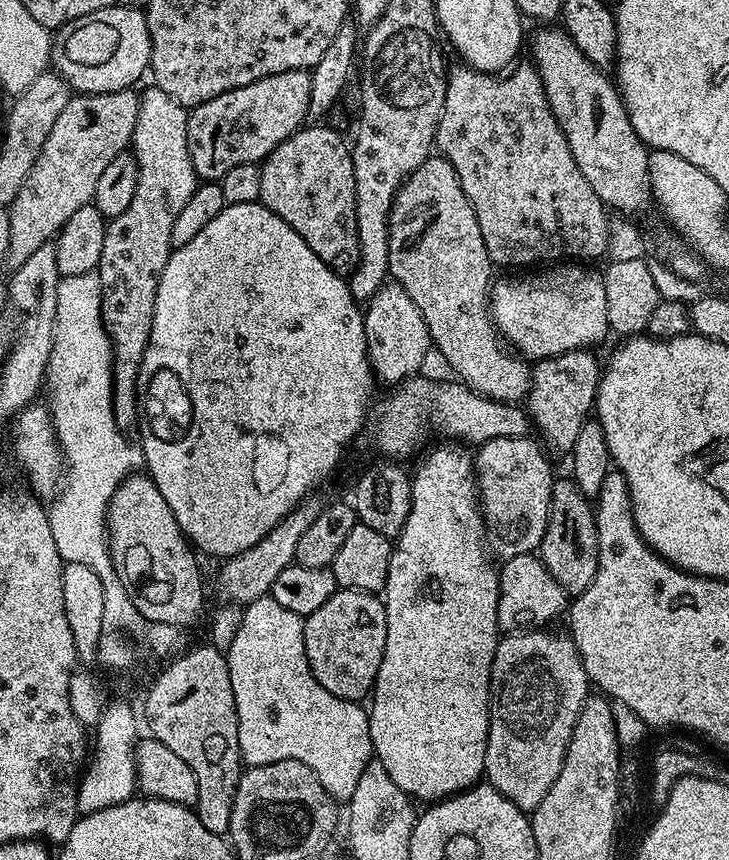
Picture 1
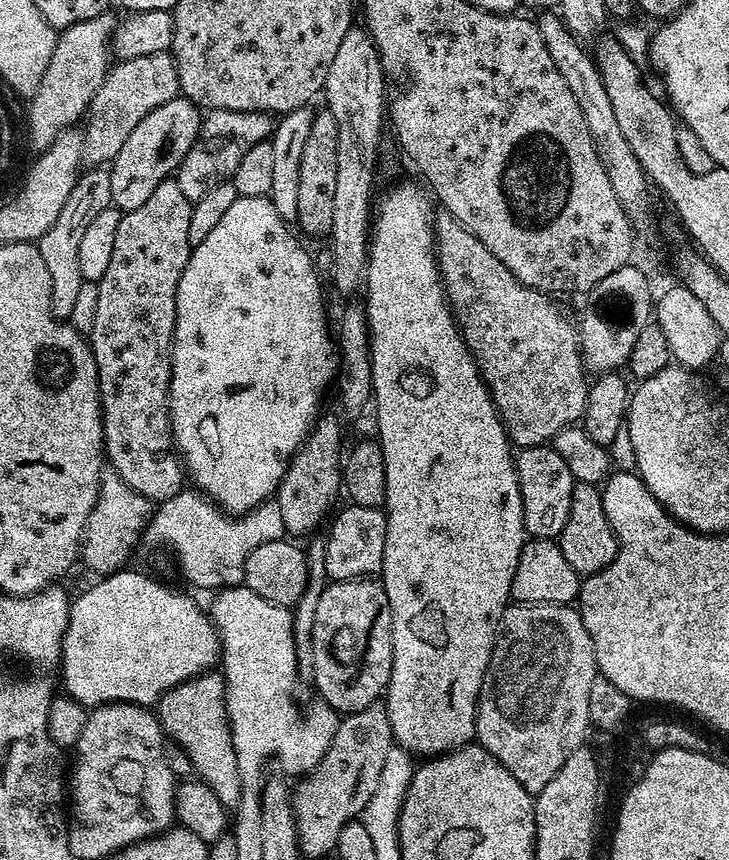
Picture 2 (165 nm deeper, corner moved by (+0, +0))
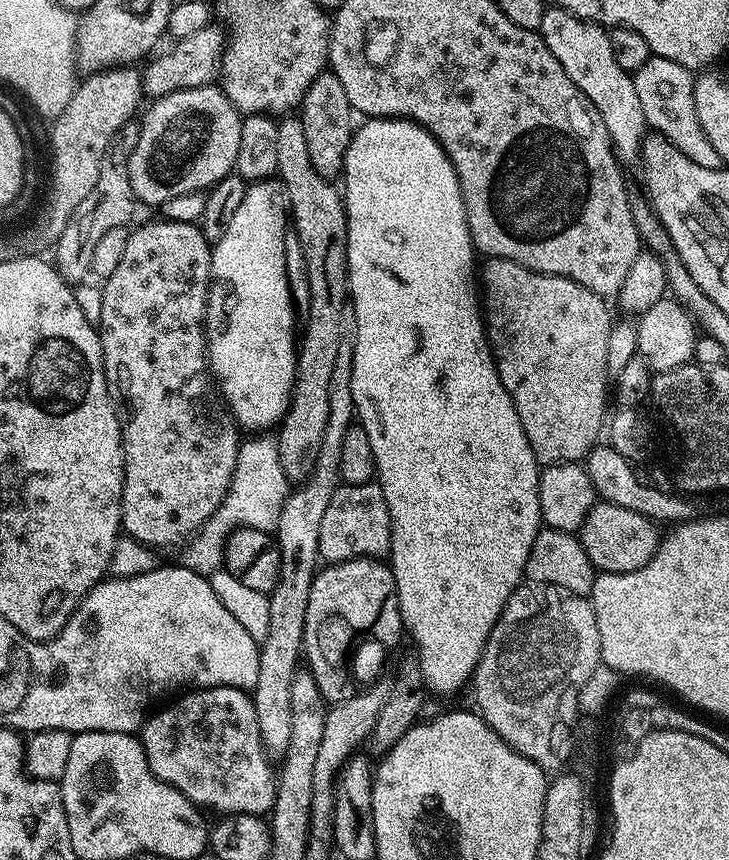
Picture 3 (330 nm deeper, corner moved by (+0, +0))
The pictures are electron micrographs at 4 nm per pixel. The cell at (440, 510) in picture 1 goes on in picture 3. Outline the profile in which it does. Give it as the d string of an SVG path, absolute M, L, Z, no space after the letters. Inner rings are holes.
M368 118L363 123L361 128L359 125L352 133L352 141L344 155L342 173L342 199L348 228L348 294L356 319L354 358L350 374L350 390L356 407L354 416L360 427L366 430L366 438L370 438L370 450L374 450L376 463L375 479L390 510L390 567L398 594L400 623L403 631L407 635L409 632L416 643L415 659L419 663L427 691L456 692L463 684L465 687L471 681L510 594L514 594L516 587L525 579L526 558L530 558L530 546L534 546L534 538L542 527L538 502L538 482L542 468L536 462L534 450L526 438L526 430L522 430L518 410L514 410L514 402L506 386L502 386L496 361L492 358L482 308L478 303L478 276L477 273L476 276L472 273L478 256L472 247L464 199L450 158L444 153L440 143L421 124L416 124L413 120Z

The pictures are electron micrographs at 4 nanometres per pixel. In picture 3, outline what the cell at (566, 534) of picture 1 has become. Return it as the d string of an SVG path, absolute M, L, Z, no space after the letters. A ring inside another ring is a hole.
M597 502L586 514L586 522L582 522L580 545L586 550L586 558L601 572L633 572L646 566L660 549L662 532L659 532L657 521L646 518L634 510L626 510L622 506Z

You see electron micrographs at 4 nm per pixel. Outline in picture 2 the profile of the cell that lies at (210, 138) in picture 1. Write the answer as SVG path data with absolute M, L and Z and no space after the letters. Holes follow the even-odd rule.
M211 111L201 123L199 140L174 173L182 194L195 202L206 190L231 181L234 170L238 170L238 162L242 162L242 154L246 154L250 146L258 146L258 142L269 139L273 127L273 119L264 111Z

